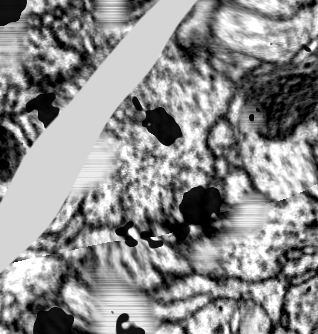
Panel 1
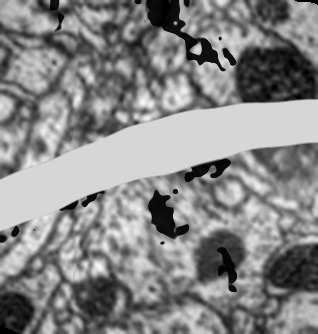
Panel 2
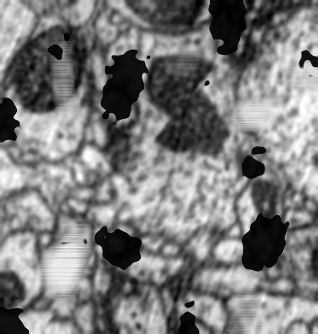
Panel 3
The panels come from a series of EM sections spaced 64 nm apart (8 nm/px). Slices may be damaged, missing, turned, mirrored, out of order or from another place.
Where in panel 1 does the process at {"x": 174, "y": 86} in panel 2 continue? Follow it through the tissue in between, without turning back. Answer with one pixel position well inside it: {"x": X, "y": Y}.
{"x": 238, "y": 187}

